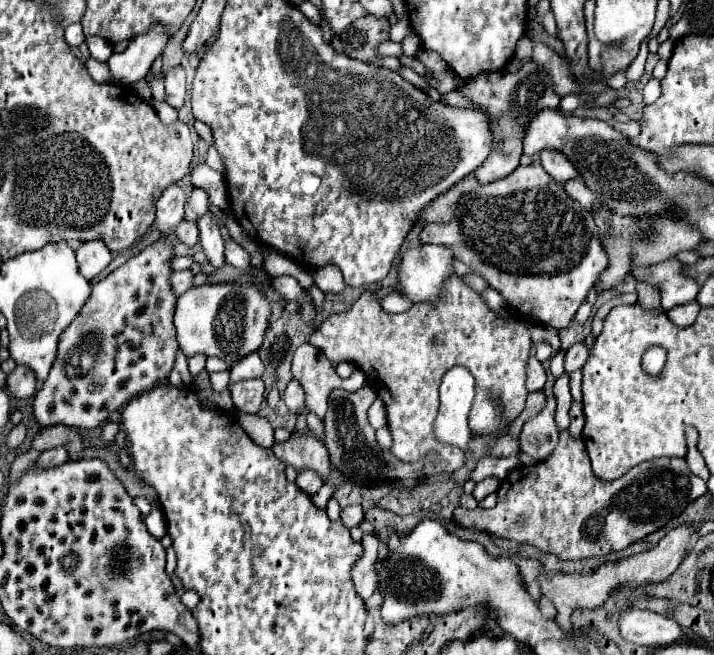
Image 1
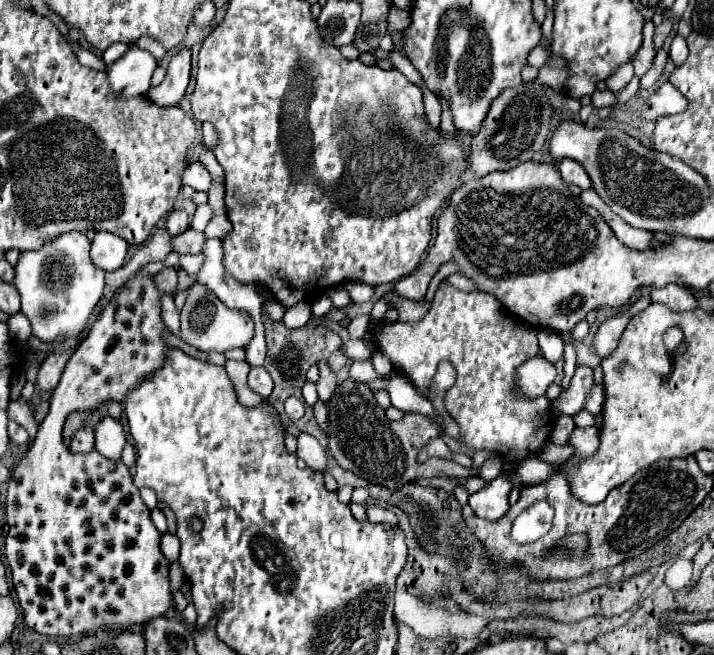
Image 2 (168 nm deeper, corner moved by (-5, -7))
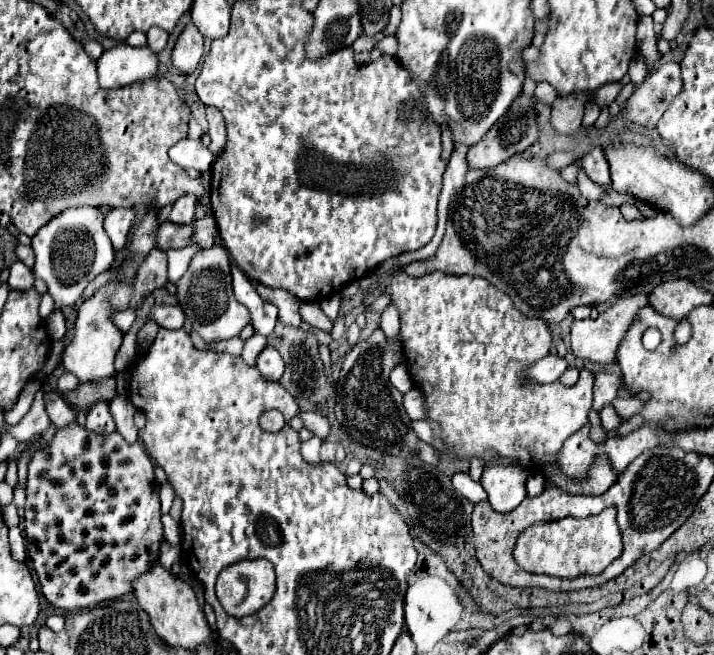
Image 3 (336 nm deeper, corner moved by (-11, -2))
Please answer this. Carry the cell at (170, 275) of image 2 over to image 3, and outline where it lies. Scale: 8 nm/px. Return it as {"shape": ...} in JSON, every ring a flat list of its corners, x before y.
{"shape":[[155,247,147,255,143,265,139,267,129,307,137,309,137,305,143,297,151,295,151,291,155,291,155,287,163,287,165,283,167,283,167,255,165,255,165,251]]}

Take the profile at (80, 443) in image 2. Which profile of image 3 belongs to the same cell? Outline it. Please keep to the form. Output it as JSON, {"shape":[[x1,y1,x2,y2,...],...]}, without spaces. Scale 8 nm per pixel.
{"shape":[[95,403,95,407,89,409,87,413,87,425,89,431,95,431,99,435,109,435,115,431,115,421,111,417,109,405,107,403]]}

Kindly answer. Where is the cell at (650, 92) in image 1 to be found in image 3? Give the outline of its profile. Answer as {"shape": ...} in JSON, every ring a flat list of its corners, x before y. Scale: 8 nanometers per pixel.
{"shape":[[679,61,663,63,657,71,649,73,639,87,635,87,625,103,623,113,635,125,657,127,659,117,667,111,681,89,683,83]]}

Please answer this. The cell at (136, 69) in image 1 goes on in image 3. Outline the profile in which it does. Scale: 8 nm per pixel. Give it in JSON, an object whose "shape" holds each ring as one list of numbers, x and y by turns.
{"shape":[[111,47,97,59,99,85,103,89,117,89,135,81,157,77,157,65,157,55,151,53,149,47]]}

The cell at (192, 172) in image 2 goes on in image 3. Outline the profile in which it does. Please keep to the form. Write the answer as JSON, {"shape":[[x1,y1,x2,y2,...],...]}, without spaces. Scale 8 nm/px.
{"shape":[[189,137,173,145,169,149,169,157,183,169,197,169,199,173,211,171,211,165,215,161,215,155,209,151,207,145,203,145,199,139]]}

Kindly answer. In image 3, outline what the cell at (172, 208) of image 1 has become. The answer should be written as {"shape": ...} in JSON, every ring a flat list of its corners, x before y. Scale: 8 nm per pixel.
{"shape":[[183,195,173,203,173,209,169,213,169,221,179,225,191,225,195,221,195,205,197,199,193,195]]}

